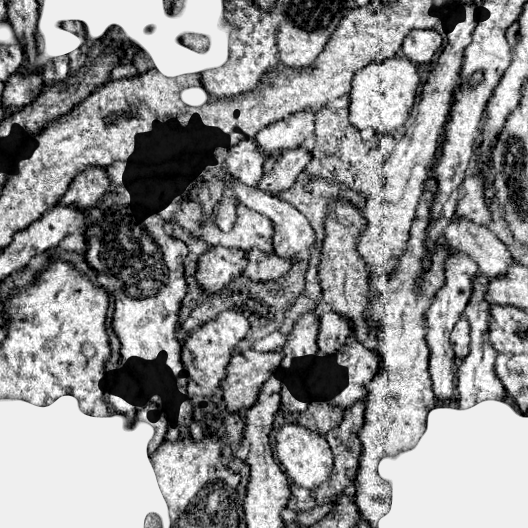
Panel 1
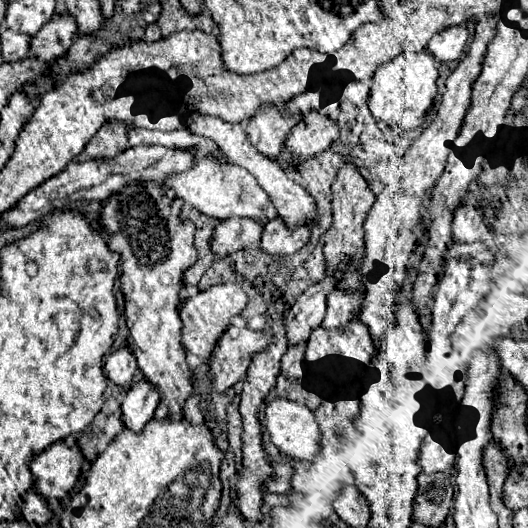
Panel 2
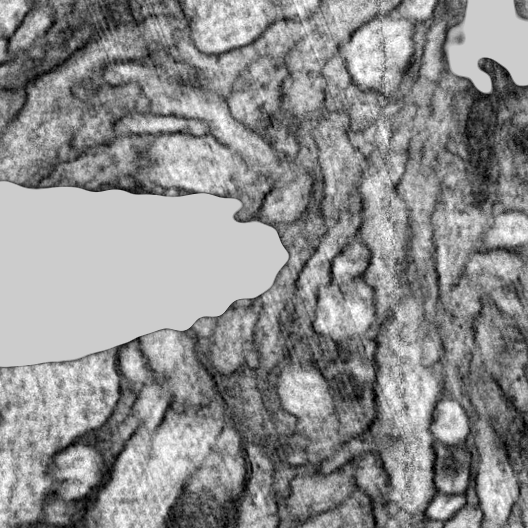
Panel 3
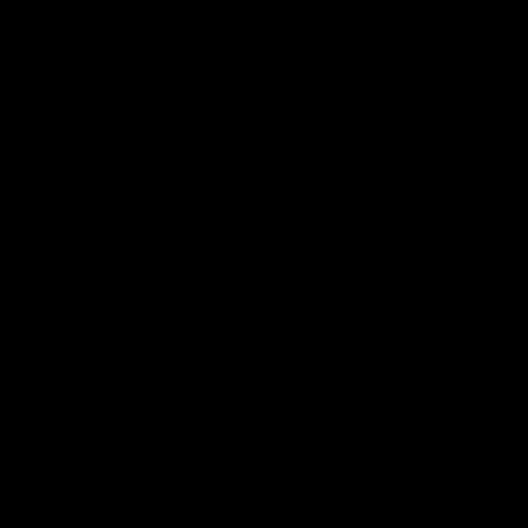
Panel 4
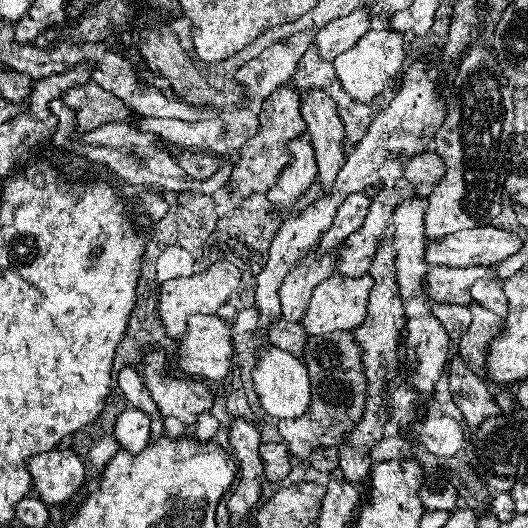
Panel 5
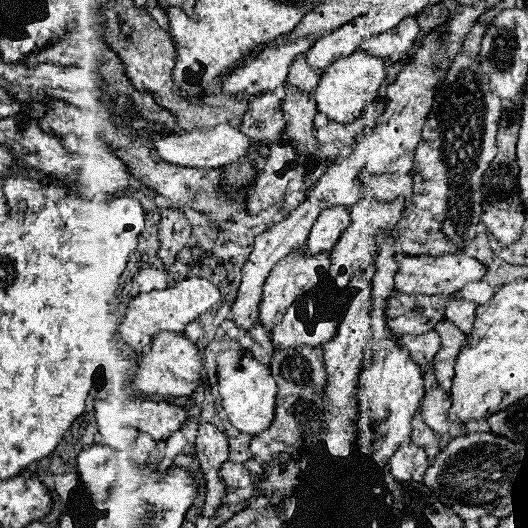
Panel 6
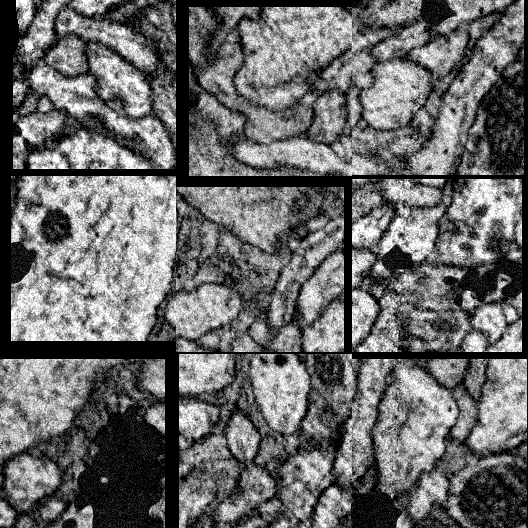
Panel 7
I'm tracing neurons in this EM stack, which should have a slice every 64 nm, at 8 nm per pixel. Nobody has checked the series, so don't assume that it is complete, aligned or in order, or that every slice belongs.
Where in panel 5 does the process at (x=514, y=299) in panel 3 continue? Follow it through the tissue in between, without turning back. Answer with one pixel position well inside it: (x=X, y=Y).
(x=491, y=295)

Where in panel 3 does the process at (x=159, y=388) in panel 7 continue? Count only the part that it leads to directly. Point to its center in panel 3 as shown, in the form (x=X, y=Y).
(x=235, y=337)

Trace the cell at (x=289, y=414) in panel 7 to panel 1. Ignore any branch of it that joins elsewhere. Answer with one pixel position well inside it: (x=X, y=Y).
(x=308, y=460)

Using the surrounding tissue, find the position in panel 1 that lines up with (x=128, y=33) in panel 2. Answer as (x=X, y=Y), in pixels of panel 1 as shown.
(x=99, y=68)

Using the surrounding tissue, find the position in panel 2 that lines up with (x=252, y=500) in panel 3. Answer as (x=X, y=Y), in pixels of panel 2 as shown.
(x=221, y=522)

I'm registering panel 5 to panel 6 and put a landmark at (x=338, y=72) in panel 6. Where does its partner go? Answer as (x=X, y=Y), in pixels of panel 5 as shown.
(x=354, y=51)

